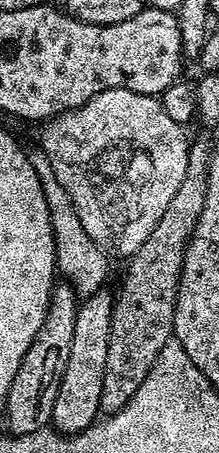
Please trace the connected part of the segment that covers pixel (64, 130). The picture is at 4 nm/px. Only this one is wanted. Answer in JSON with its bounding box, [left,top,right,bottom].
[39,88,190,259]

